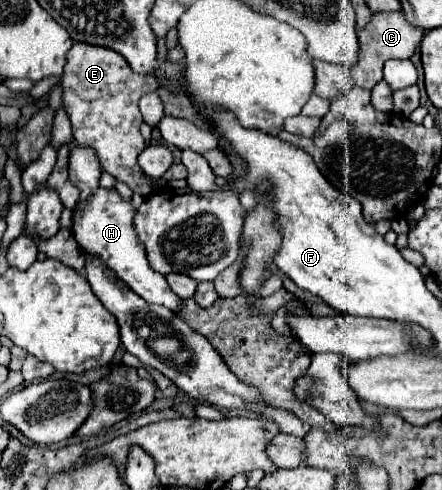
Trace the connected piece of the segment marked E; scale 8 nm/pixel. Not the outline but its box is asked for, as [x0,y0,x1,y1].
[62,43,158,197]

